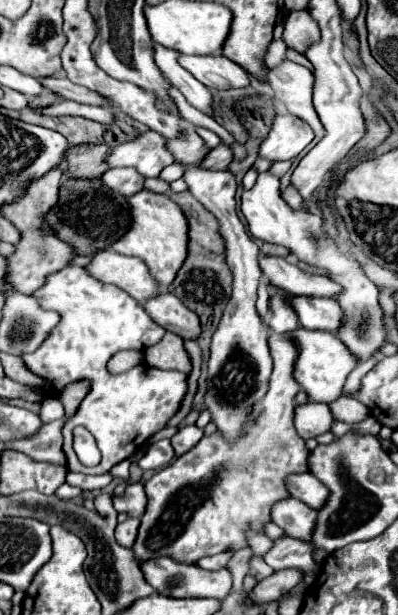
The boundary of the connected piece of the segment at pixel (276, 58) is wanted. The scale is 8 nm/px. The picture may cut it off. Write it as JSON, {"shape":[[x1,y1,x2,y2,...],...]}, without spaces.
{"shape":[[273,39,267,49,267,56,265,56,267,68,275,68,277,64,281,64,286,59,286,51,287,47,282,39]]}

